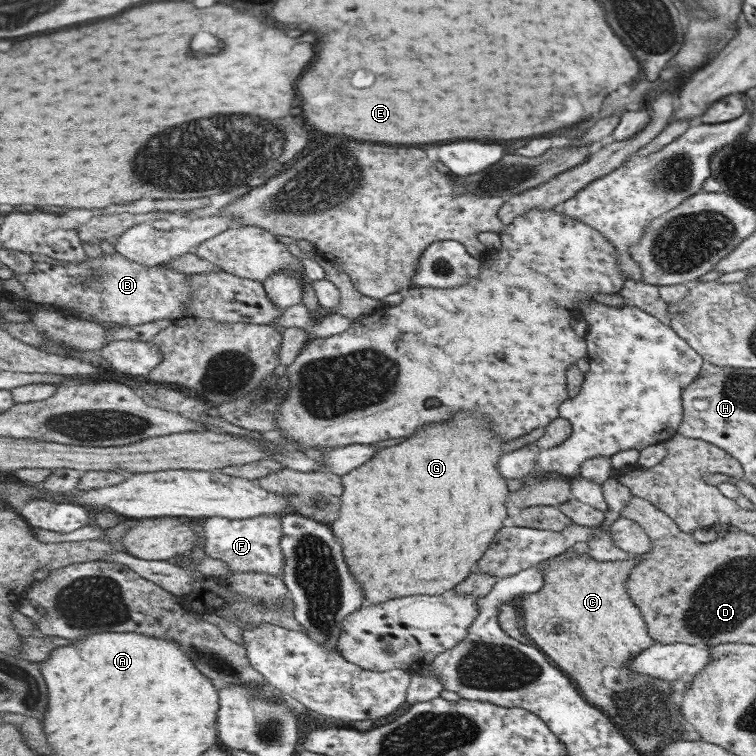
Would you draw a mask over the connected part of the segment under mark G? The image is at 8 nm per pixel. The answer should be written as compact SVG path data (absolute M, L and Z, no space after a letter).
M473 412L457 414L445 426L425 426L413 438L380 448L365 464L341 477L340 514L330 526L337 542L345 546L345 562L349 562L351 574L361 582L367 602L373 604L415 594L446 594L484 557L491 538L499 533L507 516L506 478L497 470L498 458L504 455L503 442L489 428L489 420Z

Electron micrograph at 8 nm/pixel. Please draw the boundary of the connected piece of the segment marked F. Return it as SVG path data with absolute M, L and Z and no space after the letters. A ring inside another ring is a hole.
M263 516L247 520L208 518L204 520L205 551L211 559L226 563L232 572L262 572L283 578L286 558L282 549L284 531L281 520L281 516Z

